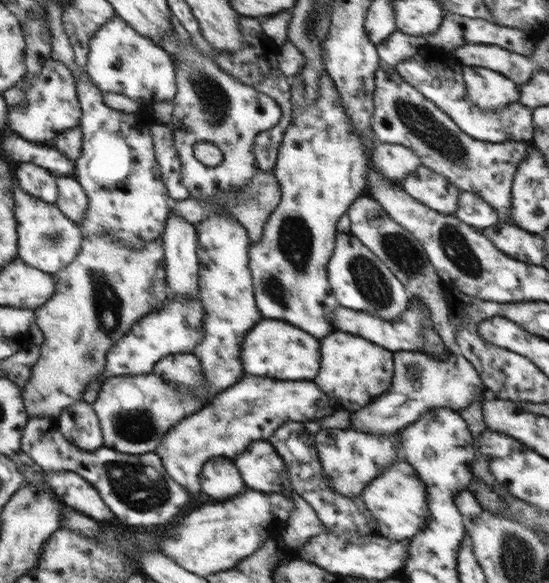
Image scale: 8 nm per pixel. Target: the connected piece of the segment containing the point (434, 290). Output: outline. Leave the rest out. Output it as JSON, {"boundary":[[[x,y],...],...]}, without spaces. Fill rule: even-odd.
{"boundary":[[[366,193],[354,200],[354,205],[346,213],[350,219],[350,234],[358,237],[379,260],[387,264],[393,273],[409,289],[413,297],[419,297],[430,309],[434,327],[438,330],[450,354],[459,355],[454,322],[449,319],[447,299],[443,293],[442,278],[437,274],[421,243],[403,226],[389,219],[376,200]]]}

